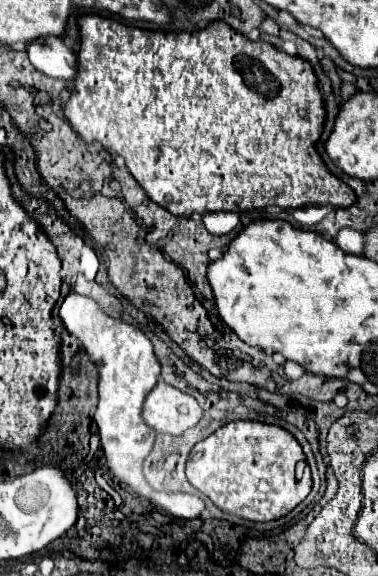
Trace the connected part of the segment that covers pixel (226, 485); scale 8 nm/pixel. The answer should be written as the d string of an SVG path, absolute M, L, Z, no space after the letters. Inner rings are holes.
M239 420L225 424L213 436L207 436L195 444L187 460L187 480L223 512L251 522L271 522L289 514L311 492L311 472L305 472L301 478L295 474L299 460L305 460L305 454L299 442L287 430L271 424Z

